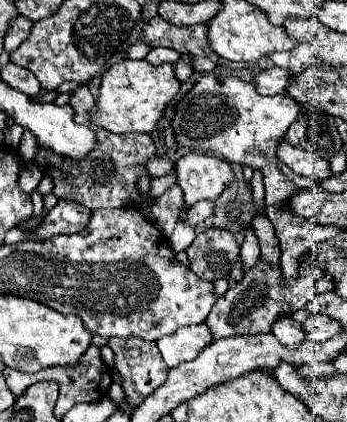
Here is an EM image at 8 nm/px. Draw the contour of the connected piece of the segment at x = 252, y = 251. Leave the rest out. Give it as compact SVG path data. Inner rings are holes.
M244 226L242 234L244 234L244 242L240 244L240 258L242 258L244 270L248 270L250 266L254 266L258 262L260 246L258 246L258 238L256 238L252 226Z

